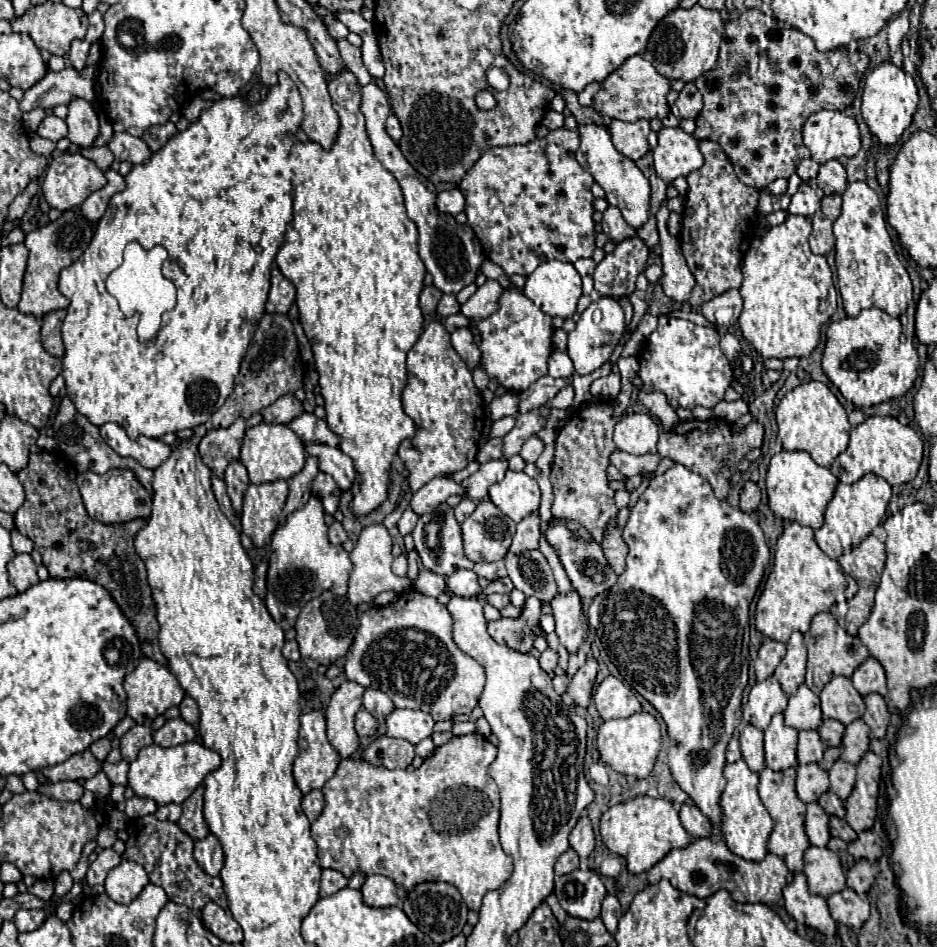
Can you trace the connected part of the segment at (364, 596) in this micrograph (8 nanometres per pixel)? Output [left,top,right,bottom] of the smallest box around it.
[346,525,412,605]

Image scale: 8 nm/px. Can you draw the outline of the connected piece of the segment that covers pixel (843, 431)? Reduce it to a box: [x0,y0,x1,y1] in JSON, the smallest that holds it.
[776,381,852,467]

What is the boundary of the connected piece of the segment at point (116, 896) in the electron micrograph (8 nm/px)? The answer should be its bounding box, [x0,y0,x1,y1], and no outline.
[106,861,150,903]

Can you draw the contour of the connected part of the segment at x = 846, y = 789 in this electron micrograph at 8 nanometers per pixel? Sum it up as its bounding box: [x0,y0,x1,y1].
[828,759,856,801]

